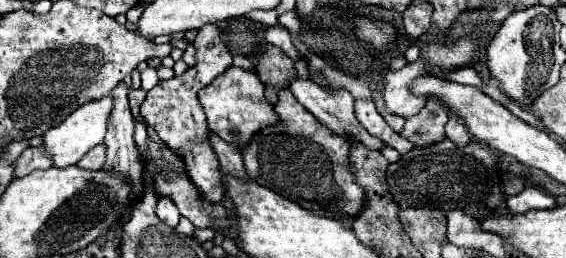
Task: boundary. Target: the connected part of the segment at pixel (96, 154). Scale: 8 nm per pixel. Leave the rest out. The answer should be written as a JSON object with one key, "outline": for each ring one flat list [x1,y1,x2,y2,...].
{"outline":[[100,143,96,145,92,151,88,151,82,159,80,159,80,167,84,169,102,169,106,163,106,145]]}

